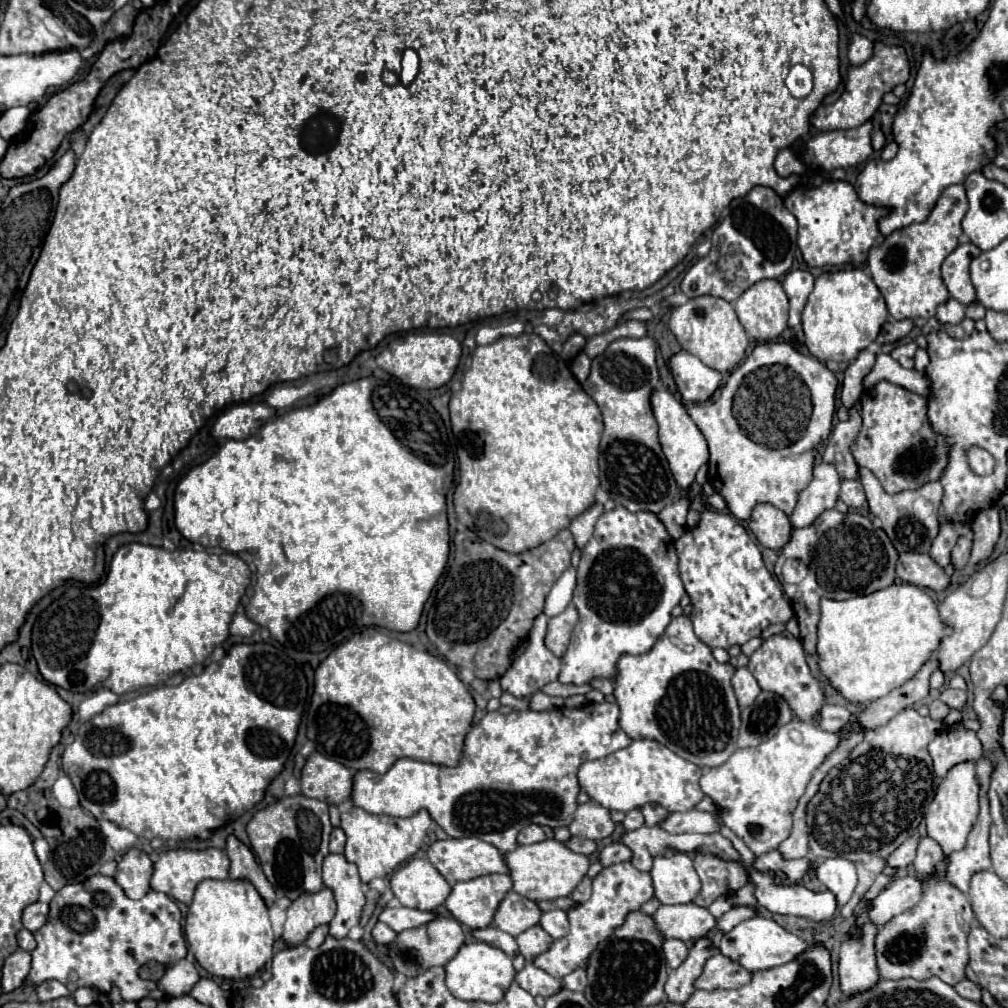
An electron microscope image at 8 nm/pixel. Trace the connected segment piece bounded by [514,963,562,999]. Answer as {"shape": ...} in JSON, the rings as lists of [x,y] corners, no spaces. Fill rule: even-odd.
{"shape":[[[532,963],[524,965],[524,969],[520,973],[516,973],[514,979],[524,991],[528,991],[530,995],[542,995],[544,999],[550,995],[556,995],[562,989],[562,981],[554,979],[552,975],[548,975],[546,971],[534,967]]]}

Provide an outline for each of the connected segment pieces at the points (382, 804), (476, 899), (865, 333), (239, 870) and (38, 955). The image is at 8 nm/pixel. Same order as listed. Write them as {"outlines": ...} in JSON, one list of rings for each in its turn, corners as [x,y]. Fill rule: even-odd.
{"outlines":[[[[588,703],[584,705],[582,709],[566,709],[562,706],[554,711],[512,711],[510,715],[502,715],[500,711],[492,711],[492,713],[486,713],[484,719],[472,727],[472,731],[466,735],[466,745],[464,745],[464,755],[462,755],[462,761],[458,767],[442,767],[442,775],[440,775],[440,767],[434,765],[434,763],[422,763],[422,761],[414,761],[414,759],[398,759],[390,771],[386,775],[378,775],[378,773],[372,773],[372,771],[358,771],[354,775],[354,789],[352,789],[352,801],[356,807],[362,807],[364,811],[368,813],[386,813],[386,815],[392,815],[392,817],[412,817],[414,813],[418,813],[420,809],[426,809],[430,813],[430,817],[436,821],[438,827],[442,827],[446,831],[448,837],[452,839],[462,839],[462,837],[478,837],[486,843],[492,843],[494,847],[498,847],[502,853],[508,853],[508,851],[514,851],[516,847],[516,835],[530,823],[534,825],[540,825],[540,827],[550,827],[550,829],[556,829],[556,827],[568,827],[574,819],[574,811],[578,807],[578,793],[580,793],[580,783],[578,783],[578,767],[586,761],[592,761],[592,759],[602,759],[618,749],[624,749],[632,743],[632,739],[622,731],[622,727],[618,725],[618,717],[620,717],[620,709],[616,703]]],[[[484,875],[454,883],[446,899],[446,909],[456,921],[474,929],[486,929],[494,921],[498,903],[512,889],[510,875]]],[[[840,269],[840,271],[828,271],[822,273],[816,283],[814,291],[808,297],[808,303],[802,313],[802,329],[804,329],[804,345],[818,361],[852,361],[858,357],[862,349],[866,349],[880,333],[882,325],[888,319],[886,303],[882,299],[882,293],[878,291],[876,283],[866,275],[862,269]]],[[[230,835],[228,843],[226,843],[226,855],[230,859],[230,879],[250,881],[256,887],[256,891],[260,893],[260,897],[264,899],[264,903],[268,907],[272,907],[274,887],[268,883],[266,875],[262,873],[260,865],[256,863],[252,851],[244,843],[240,843],[234,835]]],[[[94,875],[86,883],[66,885],[54,895],[46,925],[34,933],[38,947],[32,951],[32,969],[26,983],[40,985],[42,981],[56,979],[64,983],[70,993],[80,987],[92,987],[100,993],[110,993],[110,987],[114,983],[120,987],[124,1001],[140,1001],[156,989],[156,983],[138,977],[140,965],[148,961],[158,961],[166,963],[166,967],[172,967],[176,961],[186,957],[186,943],[182,937],[180,921],[182,913],[178,905],[168,895],[158,891],[150,891],[146,897],[132,901],[124,895],[122,887],[112,877],[104,875]]]]}

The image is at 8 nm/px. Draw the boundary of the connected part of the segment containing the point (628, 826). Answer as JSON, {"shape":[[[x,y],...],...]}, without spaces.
{"shape":[[[632,809],[632,811],[628,811],[628,813],[626,813],[626,819],[624,819],[622,825],[624,825],[626,831],[634,831],[634,829],[642,827],[642,825],[644,825],[644,817],[642,817],[640,809]]]}

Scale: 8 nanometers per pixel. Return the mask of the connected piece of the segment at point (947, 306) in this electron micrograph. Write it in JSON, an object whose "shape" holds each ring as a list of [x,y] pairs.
{"shape":[[[948,299],[946,303],[942,303],[942,305],[938,307],[936,319],[938,319],[940,323],[950,323],[950,325],[954,325],[954,323],[960,323],[960,321],[964,319],[964,311],[966,311],[966,307],[964,307],[962,303],[958,303],[956,299]]]}

